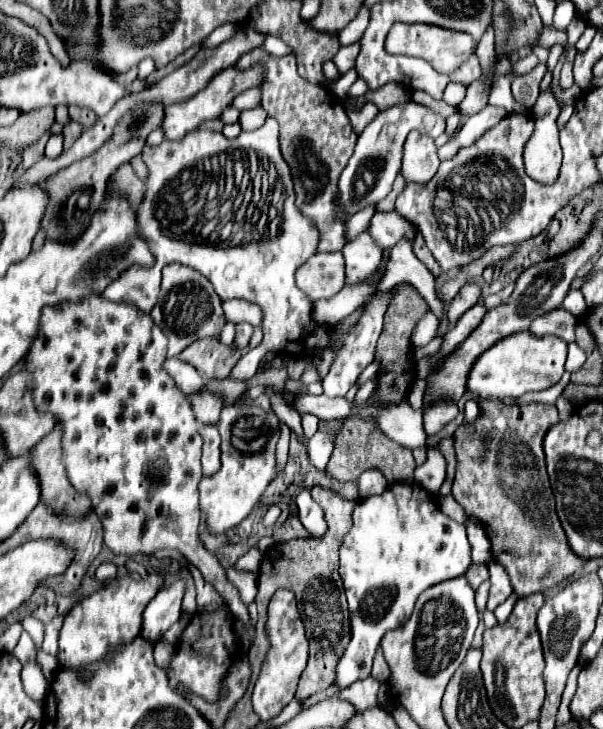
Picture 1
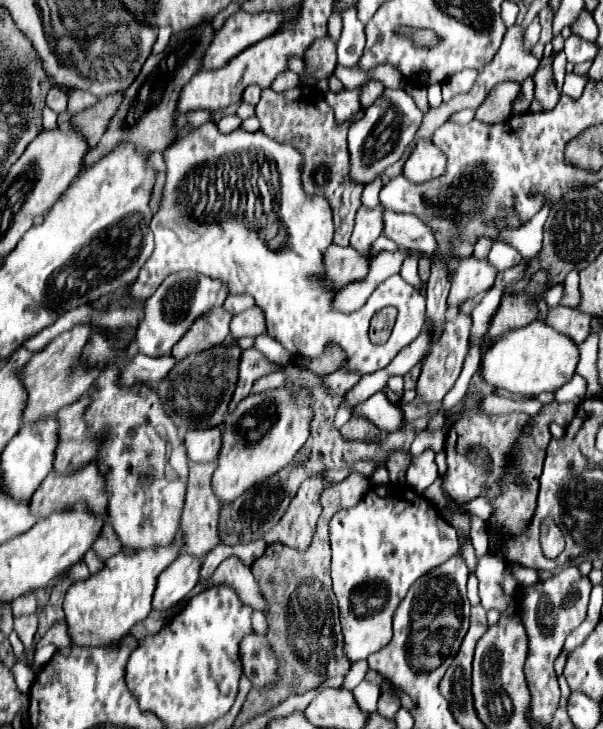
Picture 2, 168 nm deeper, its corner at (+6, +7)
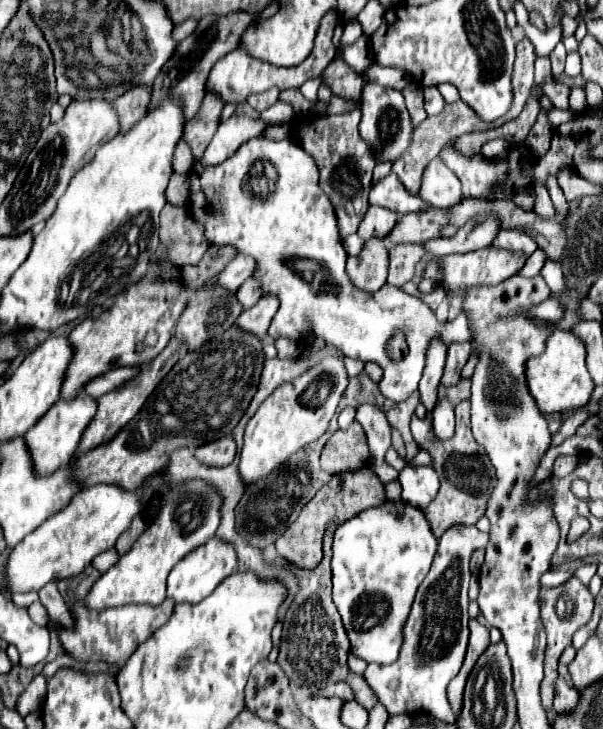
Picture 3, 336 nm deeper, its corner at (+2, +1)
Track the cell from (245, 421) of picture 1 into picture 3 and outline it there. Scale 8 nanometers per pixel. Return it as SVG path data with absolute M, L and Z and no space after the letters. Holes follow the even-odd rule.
M328 355L304 375L276 387L276 391L260 405L256 415L246 425L244 447L240 453L242 481L254 483L262 477L268 477L270 471L280 467L290 455L324 435L346 385L348 373L344 361L340 357Z

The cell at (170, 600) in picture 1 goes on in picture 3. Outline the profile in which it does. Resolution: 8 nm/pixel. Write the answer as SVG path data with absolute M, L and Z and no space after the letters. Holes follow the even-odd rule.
M220 537L208 539L208 543L200 545L196 551L188 553L168 575L168 597L174 599L176 603L188 601L188 603L198 603L204 597L208 597L222 579L232 575L238 567L238 555L232 543L222 541Z

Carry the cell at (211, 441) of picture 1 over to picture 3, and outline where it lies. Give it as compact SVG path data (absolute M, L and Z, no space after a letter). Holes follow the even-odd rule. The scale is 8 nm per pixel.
M224 435L212 443L196 447L196 459L204 465L230 465L236 457L236 441L232 435Z

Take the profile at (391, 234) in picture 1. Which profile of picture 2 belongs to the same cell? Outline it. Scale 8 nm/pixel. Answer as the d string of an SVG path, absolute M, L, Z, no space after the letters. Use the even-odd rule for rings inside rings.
M384 209L382 217L384 217L384 235L392 239L398 247L418 253L420 251L434 253L436 249L434 233L416 215L404 215Z

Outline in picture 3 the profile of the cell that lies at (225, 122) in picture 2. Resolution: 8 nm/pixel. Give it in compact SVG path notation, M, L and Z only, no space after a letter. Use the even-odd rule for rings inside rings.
M232 115L230 119L220 123L214 139L210 141L208 149L201 158L202 165L222 163L228 157L232 157L242 143L246 143L248 139L260 137L266 127L268 127L268 121L252 119L246 115Z

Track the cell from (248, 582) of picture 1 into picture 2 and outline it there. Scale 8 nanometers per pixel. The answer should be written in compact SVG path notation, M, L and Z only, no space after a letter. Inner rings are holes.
M253 610L252 626L254 631L259 635L266 635L268 632L268 625L266 624L264 614L261 611Z

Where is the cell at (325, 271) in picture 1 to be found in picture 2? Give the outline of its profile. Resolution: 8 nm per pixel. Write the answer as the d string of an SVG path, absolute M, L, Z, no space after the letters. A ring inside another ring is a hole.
M332 243L324 253L324 281L328 285L346 285L364 279L368 273L368 257L356 253L352 247Z

